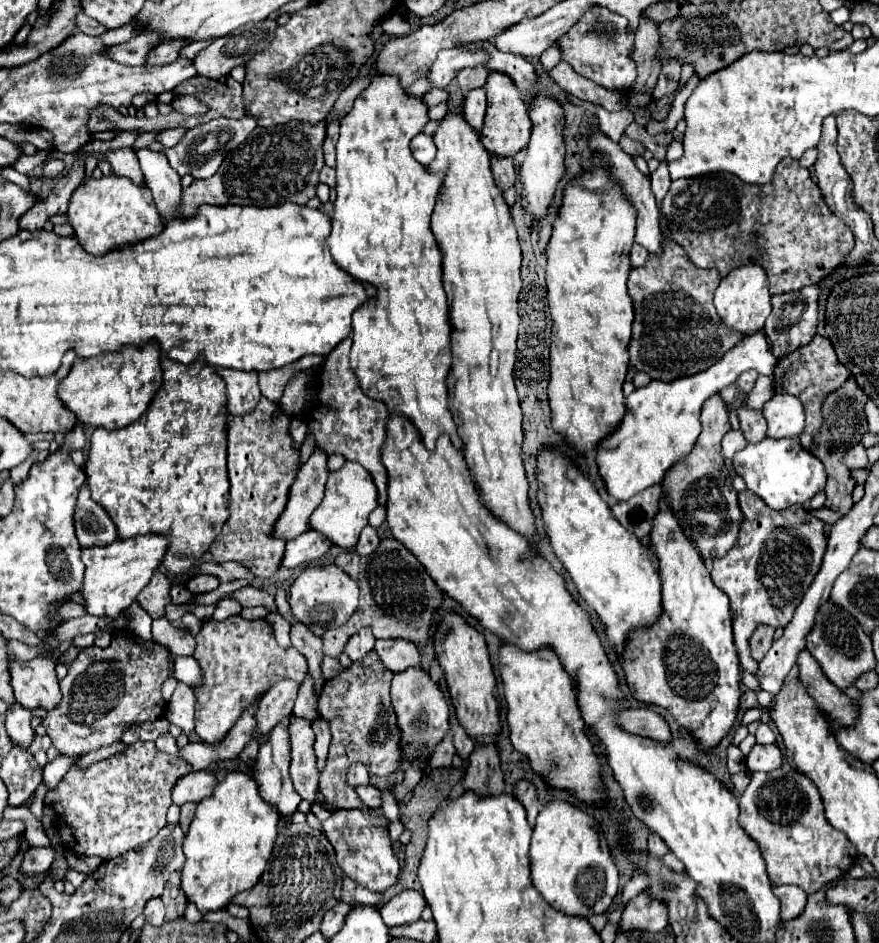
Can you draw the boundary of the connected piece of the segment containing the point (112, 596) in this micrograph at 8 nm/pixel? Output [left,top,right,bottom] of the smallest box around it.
[82,534,168,616]

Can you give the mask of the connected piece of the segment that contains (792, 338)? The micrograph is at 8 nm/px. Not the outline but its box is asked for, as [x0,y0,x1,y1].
[764,284,820,358]

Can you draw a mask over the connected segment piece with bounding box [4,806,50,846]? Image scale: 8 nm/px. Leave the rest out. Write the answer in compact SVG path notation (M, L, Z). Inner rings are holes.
M8 806L4 810L4 818L6 820L22 820L24 826L26 826L26 840L30 846L50 846L50 840L44 832L44 826L42 822L26 808L26 806L20 806L20 808L12 808Z

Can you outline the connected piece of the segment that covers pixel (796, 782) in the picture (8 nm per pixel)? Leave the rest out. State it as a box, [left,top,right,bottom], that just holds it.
[740,768,856,894]

